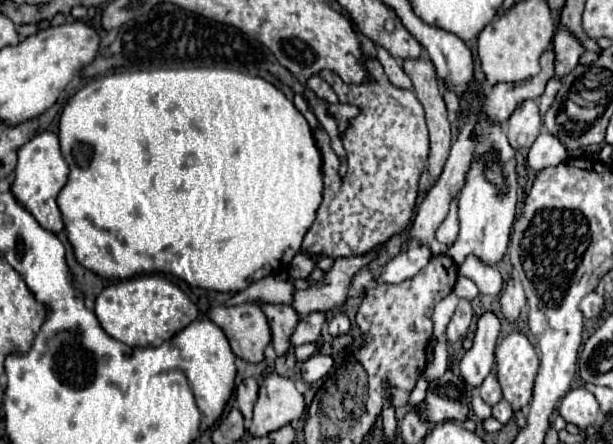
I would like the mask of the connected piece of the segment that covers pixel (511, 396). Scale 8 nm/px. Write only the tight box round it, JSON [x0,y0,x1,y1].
[496,332,538,412]

